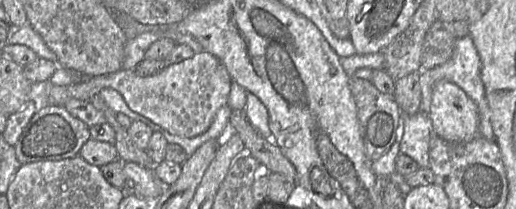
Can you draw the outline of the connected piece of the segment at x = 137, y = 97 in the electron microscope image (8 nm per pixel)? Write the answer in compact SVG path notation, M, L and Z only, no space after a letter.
M202 51L201 53L195 53L193 57L182 62L170 64L157 74L150 76L140 76L135 69L121 69L115 73L102 76L84 75L84 81L71 85L56 85L50 80L48 82L50 83L47 95L48 104L63 106L70 99L89 101L101 89L109 87L122 95L132 111L148 118L171 134L192 138L205 132L210 127L217 110L227 104L232 78L217 57L209 52Z

